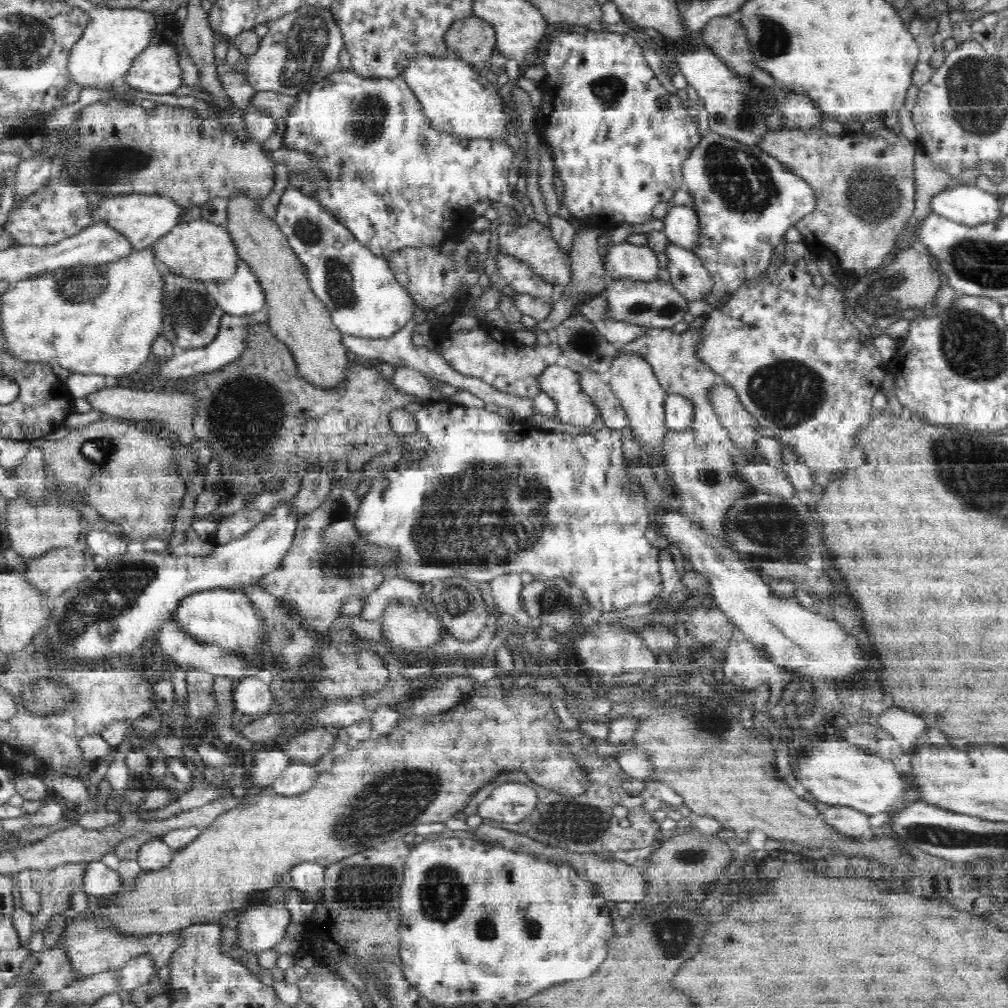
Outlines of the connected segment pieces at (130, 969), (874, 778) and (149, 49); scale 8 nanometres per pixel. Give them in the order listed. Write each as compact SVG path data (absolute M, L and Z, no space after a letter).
M146 953L138 955L119 968L119 983L114 991L132 992L141 984L146 984L152 974L156 974L153 960Z
M826 739L818 741L817 744L810 744L807 748L804 756L791 759L791 768L799 789L812 794L817 801L832 804L832 806L850 806L870 816L878 812L888 813L888 810L894 810L894 804L898 802L898 798L904 796L904 792L908 790L908 782L898 776L890 760L860 750L844 740Z
M169 42L151 43L131 63L123 82L151 94L172 95L183 86L178 55Z

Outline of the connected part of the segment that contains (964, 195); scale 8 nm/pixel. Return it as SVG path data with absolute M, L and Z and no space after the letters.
M958 185L936 194L930 202L933 214L944 216L957 223L976 226L998 222L1004 215L1002 196L982 185Z

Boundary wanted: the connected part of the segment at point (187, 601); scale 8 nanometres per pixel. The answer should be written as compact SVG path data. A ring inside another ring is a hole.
M211 589L204 592L196 592L182 599L174 616L176 625L180 631L187 632L198 642L216 645L231 654L237 654L239 658L254 658L258 660L258 644L264 636L260 622L254 616L254 610L250 608L250 598L240 589Z

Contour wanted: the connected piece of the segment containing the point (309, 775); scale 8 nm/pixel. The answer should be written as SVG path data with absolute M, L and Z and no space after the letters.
M304 761L291 762L273 781L271 791L280 796L304 794L316 784L319 773L313 764L306 764Z

